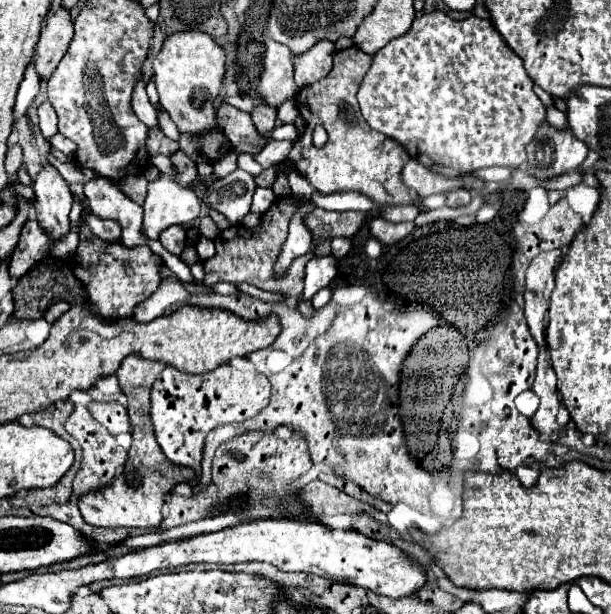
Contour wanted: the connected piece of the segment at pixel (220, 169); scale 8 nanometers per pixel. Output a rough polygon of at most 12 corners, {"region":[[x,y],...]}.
{"region":[[229,152],[213,164],[219,178],[237,170],[237,154]]}

